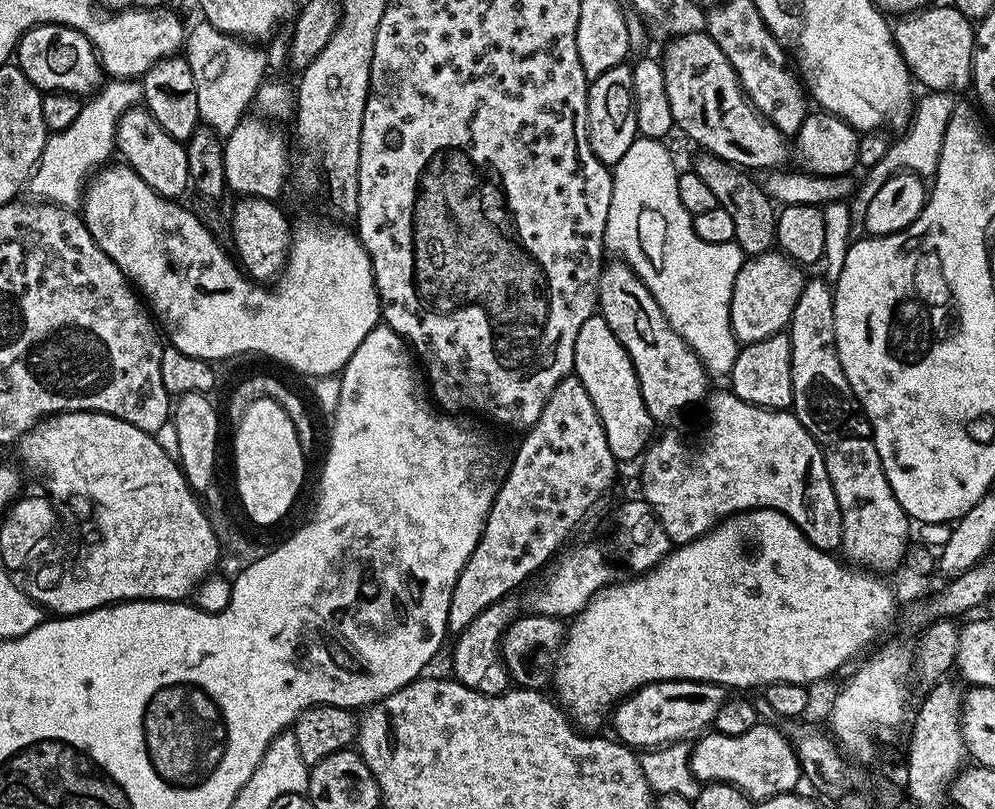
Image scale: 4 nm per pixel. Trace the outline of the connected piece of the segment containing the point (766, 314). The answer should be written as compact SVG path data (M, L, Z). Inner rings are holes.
M780 250L750 256L738 270L730 298L732 332L741 345L783 333L792 320L794 306L806 283L805 269Z

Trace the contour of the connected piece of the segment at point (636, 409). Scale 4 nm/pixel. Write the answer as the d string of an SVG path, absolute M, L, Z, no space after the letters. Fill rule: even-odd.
M594 314L582 322L582 330L578 330L578 338L574 342L574 362L572 363L574 375L586 386L586 394L590 394L590 402L594 402L594 410L598 410L598 418L606 430L606 442L610 442L610 450L615 454L617 461L624 460L639 461L643 457L650 441L653 439L652 427L654 421L650 410L642 402L642 390L638 386L638 378L634 366L630 362L630 354L614 338L614 330L606 326L606 318Z

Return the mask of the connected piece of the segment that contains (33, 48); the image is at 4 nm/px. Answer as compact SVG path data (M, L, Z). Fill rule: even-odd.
M39 24L26 32L16 44L14 63L42 93L72 92L84 98L102 84L100 58L95 48L82 33L64 24Z

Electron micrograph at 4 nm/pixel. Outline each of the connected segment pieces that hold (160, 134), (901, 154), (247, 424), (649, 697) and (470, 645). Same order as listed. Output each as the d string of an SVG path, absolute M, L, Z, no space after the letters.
M127 108L120 115L120 121L116 123L114 148L117 153L121 152L124 155L123 163L134 169L138 178L142 178L142 182L146 182L146 186L150 186L150 190L154 190L160 196L176 200L184 191L189 191L187 147L181 141L170 138L170 134L166 134L166 130L162 130L162 126L154 122L154 114L150 114L147 108Z
M930 90L923 94L923 97L921 95L915 101L915 108L913 110L912 117L904 132L906 134L900 140L894 140L889 145L886 154L884 154L882 158L874 164L874 166L865 171L864 182L860 183L859 181L857 183L851 198L847 201L850 216L849 234L852 238L860 238L865 235L864 228L867 207L870 206L871 199L873 199L875 195L878 194L878 191L881 190L882 184L886 182L893 173L898 171L909 171L916 173L922 178L932 178L936 175L938 162L941 158L942 142L945 141L946 126L949 125L950 114L955 108L956 100L951 93L947 92L933 92Z
M270 398L250 402L236 428L236 492L244 512L256 524L276 524L292 508L304 484L306 454L298 442L294 422Z
M660 680L624 697L611 713L610 728L612 724L615 739L633 750L663 749L705 735L715 725L725 703L726 689L722 684L701 680Z
M505 598L482 610L482 614L478 614L478 618L474 618L474 622L470 622L470 626L458 634L456 646L452 650L451 672L458 683L491 696L500 696L509 691L510 679L501 656L500 641L517 616L515 602L512 598Z

